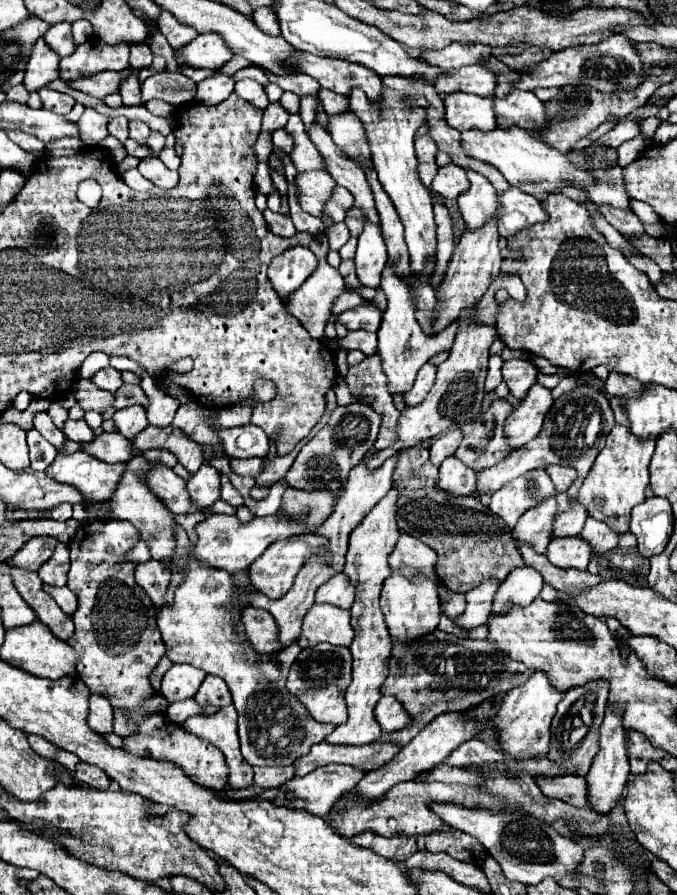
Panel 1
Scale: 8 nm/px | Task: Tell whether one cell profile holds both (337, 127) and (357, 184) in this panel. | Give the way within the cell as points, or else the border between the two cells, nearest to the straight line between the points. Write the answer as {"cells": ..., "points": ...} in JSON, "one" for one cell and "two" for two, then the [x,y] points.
{"cells":"two","points":[[326,128],[328,134],[332,137],[333,143],[365,173]]}

